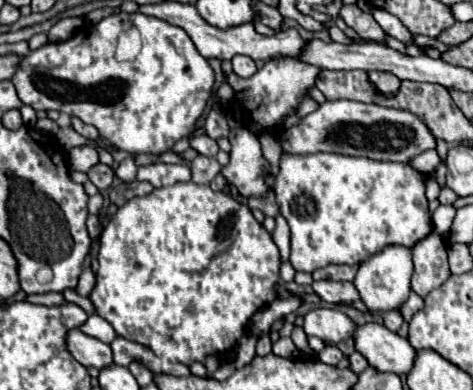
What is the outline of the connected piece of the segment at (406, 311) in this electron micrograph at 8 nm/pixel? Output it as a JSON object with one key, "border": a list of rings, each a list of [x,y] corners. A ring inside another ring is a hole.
{"border":[[[412,292],[410,294],[410,298],[406,300],[406,304],[400,308],[400,312],[402,312],[402,316],[404,316],[404,320],[408,322],[418,310],[422,310],[424,308],[424,298],[422,296],[418,296],[416,292]]]}

